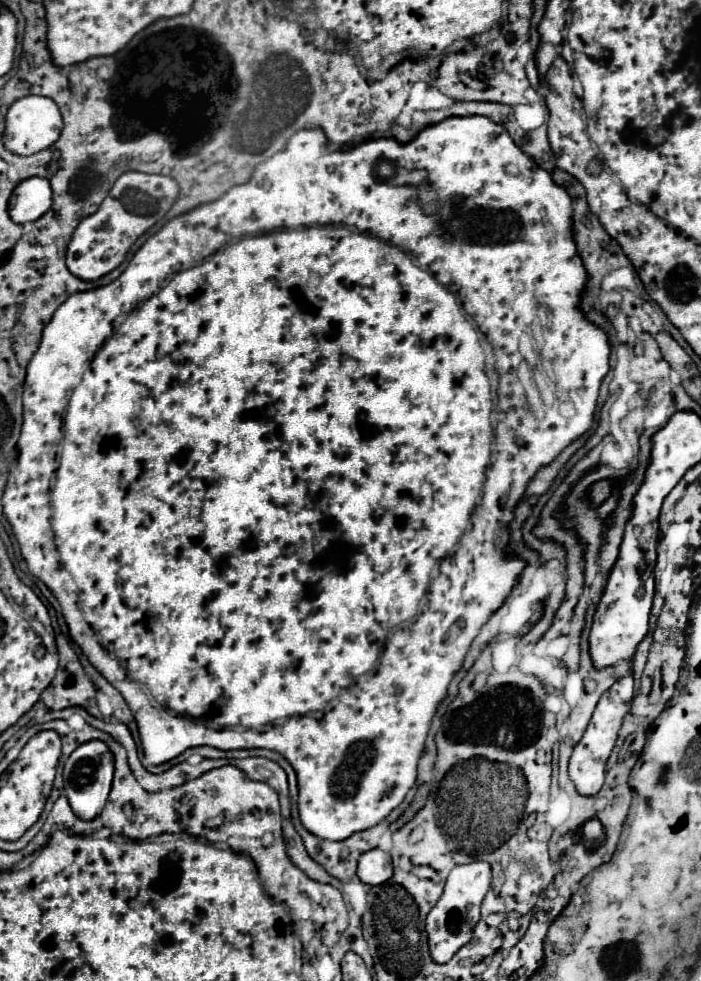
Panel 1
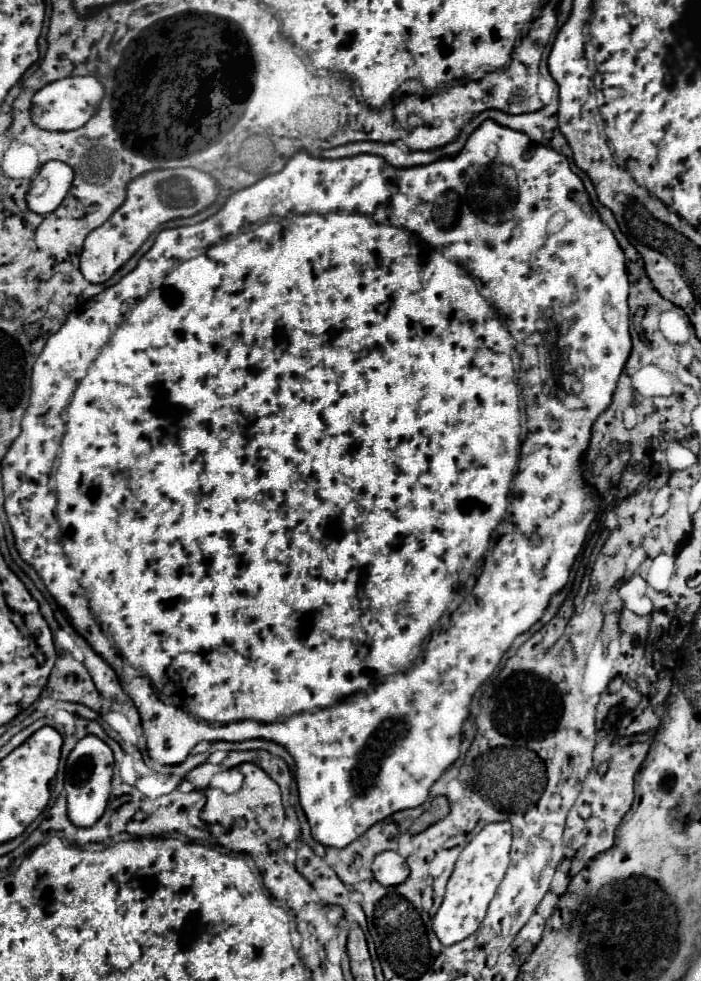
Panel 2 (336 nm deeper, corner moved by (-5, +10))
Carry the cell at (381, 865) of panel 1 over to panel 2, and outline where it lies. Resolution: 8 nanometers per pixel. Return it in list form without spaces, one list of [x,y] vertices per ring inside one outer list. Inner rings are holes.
[[[387,850],[375,856],[373,874],[381,886],[393,888],[393,886],[403,884],[409,878],[409,866],[403,856],[399,856],[393,850]]]

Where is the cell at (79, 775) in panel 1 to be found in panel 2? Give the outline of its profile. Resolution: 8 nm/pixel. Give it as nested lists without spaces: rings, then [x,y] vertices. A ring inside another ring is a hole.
[[[85,736],[83,740],[79,740],[67,758],[67,770],[65,770],[67,814],[75,826],[89,828],[101,818],[107,806],[109,790],[111,790],[111,776],[113,776],[111,748],[97,736]]]

